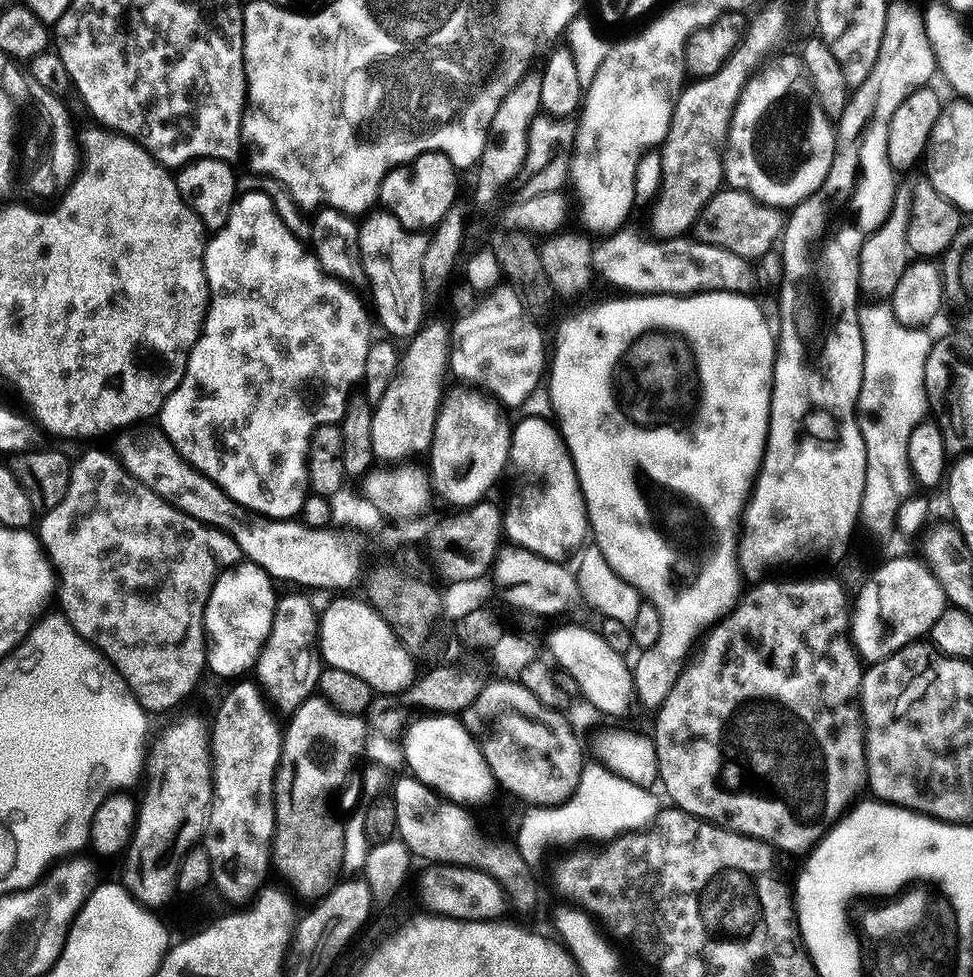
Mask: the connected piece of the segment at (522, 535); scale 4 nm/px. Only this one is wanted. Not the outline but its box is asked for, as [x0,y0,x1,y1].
[504,462,589,562]

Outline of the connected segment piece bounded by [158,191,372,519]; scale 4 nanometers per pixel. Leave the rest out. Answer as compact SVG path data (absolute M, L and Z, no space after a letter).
M244 192L237 195L236 203L230 210L230 218L221 228L207 237L204 248L204 269L208 284L208 310L200 331L198 342L188 355L187 369L166 402L158 410L161 432L188 464L210 478L224 492L225 497L256 512L265 519L293 519L299 515L305 497L308 495L308 457L310 439L314 429L320 425L341 423L347 412L348 397L344 388L350 380L350 372L366 374L366 356L372 341L370 320L363 302L342 281L336 280L318 264L315 255L306 254L303 241L296 237L284 224L281 213L276 213L272 200L264 192Z

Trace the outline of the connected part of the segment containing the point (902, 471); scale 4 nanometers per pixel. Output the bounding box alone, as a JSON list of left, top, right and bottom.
[857,303,933,502]

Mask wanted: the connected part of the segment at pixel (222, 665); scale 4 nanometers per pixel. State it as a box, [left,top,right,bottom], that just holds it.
[203,561,278,676]

